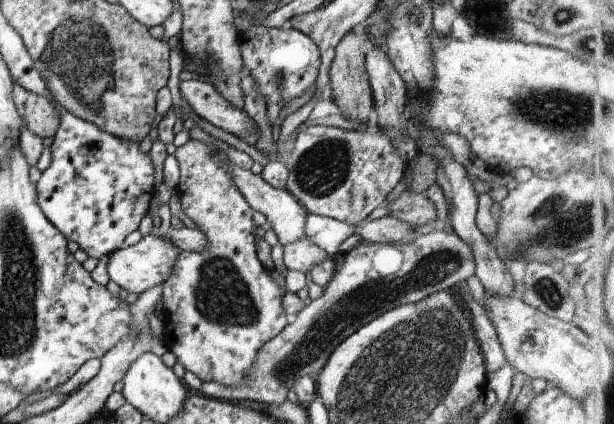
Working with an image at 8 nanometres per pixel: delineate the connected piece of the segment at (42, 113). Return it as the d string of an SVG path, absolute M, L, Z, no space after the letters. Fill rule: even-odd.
M33 93L27 95L23 111L24 122L31 133L41 139L55 136L61 119L55 105L47 97Z

